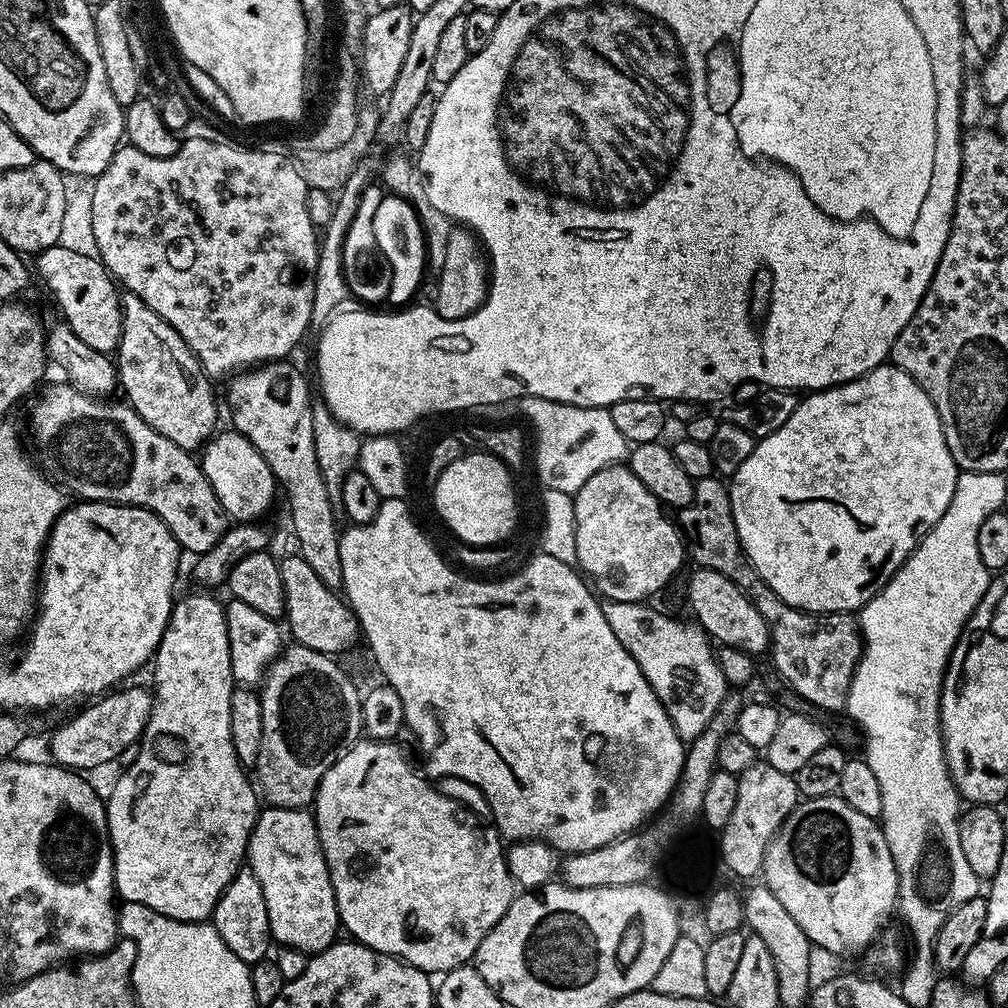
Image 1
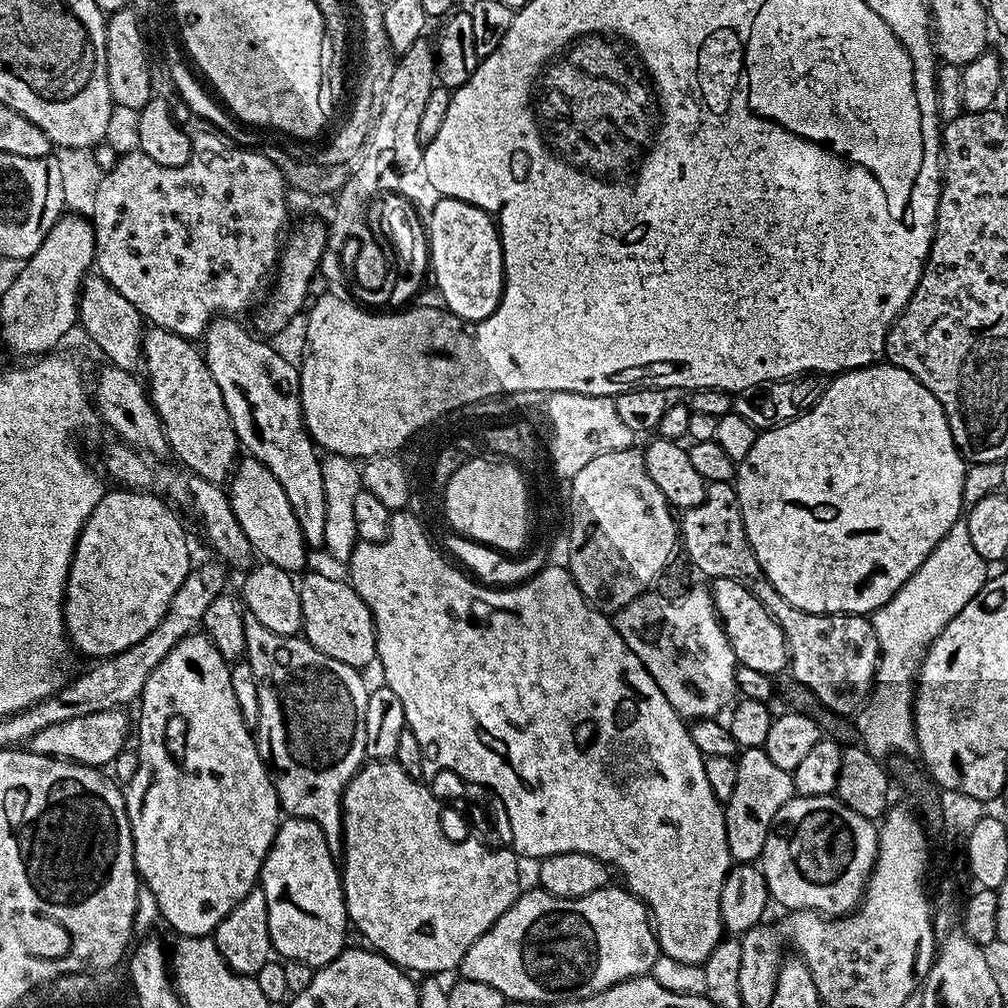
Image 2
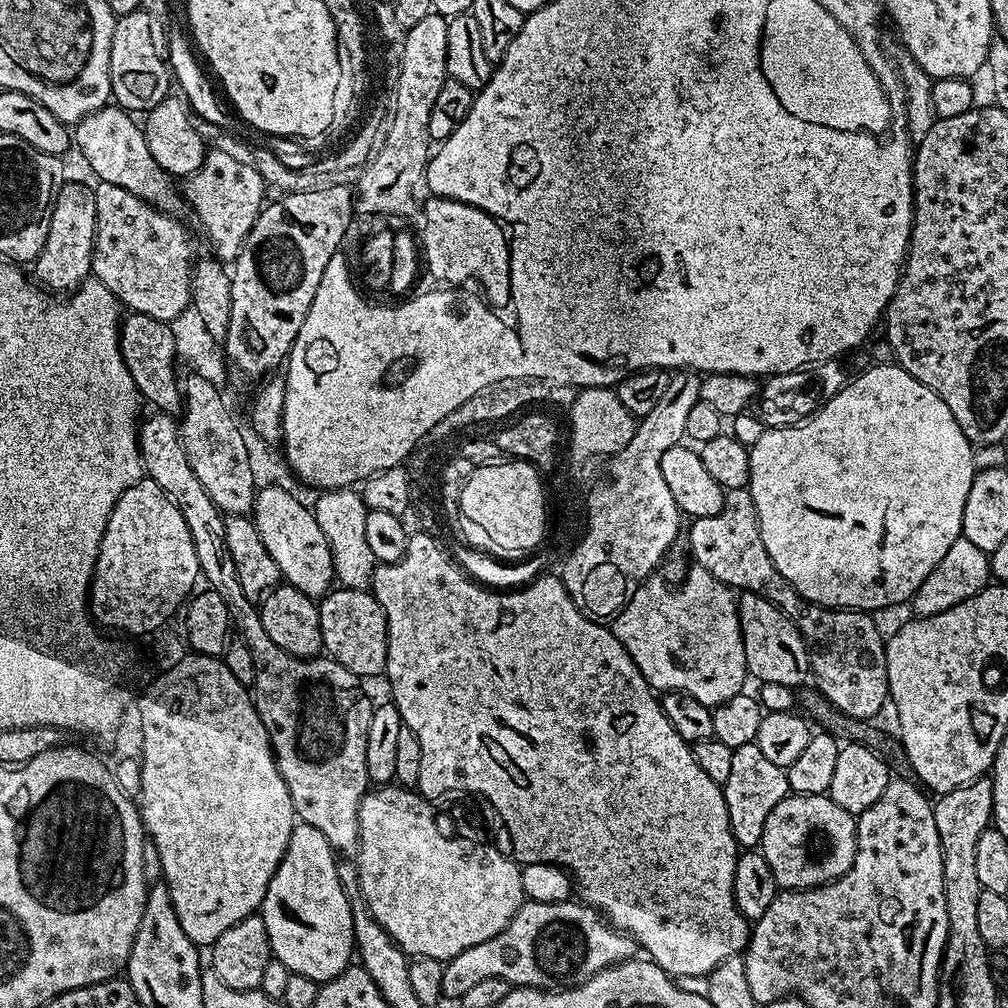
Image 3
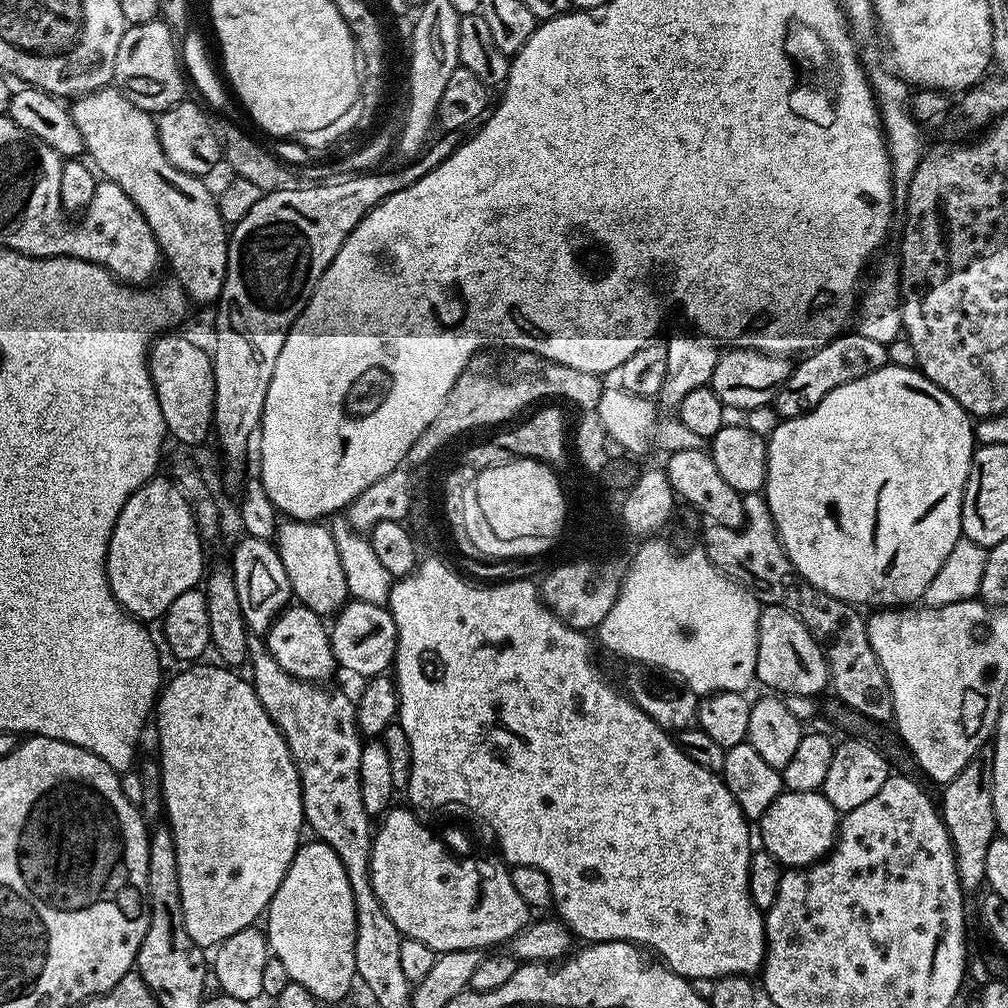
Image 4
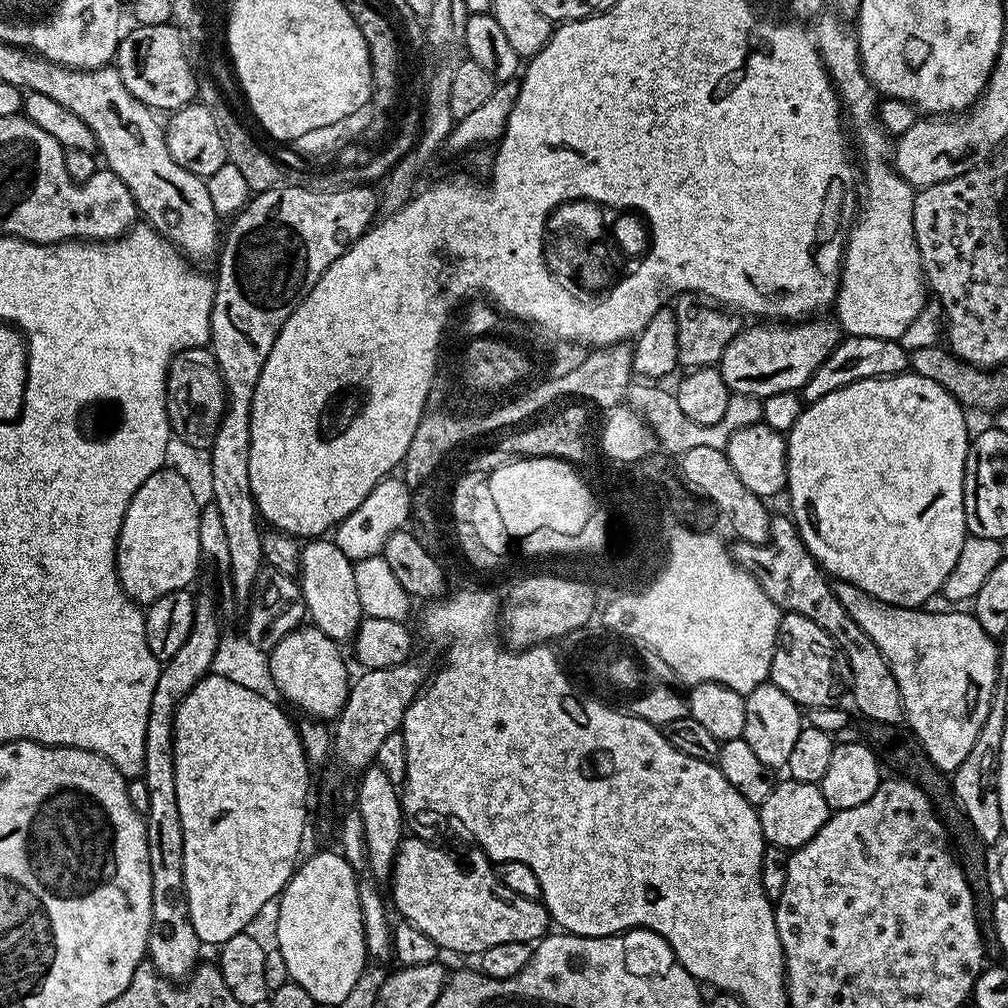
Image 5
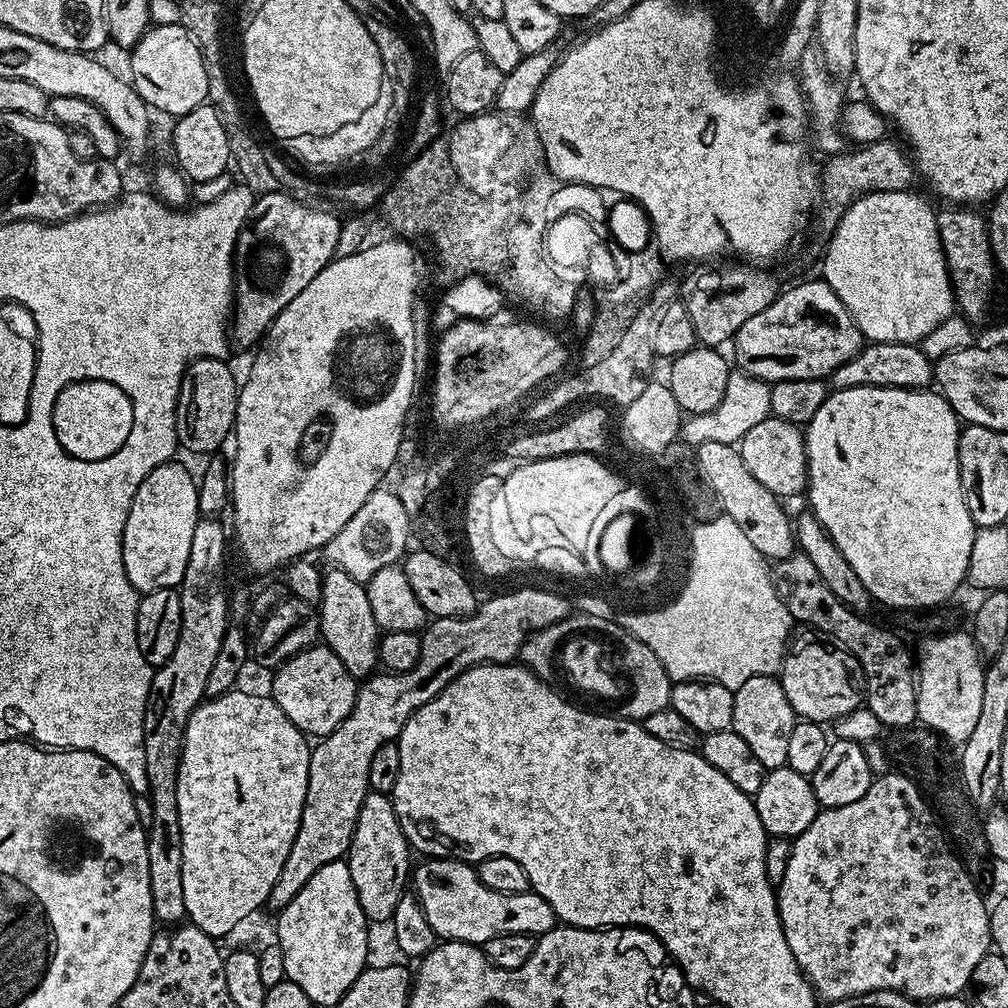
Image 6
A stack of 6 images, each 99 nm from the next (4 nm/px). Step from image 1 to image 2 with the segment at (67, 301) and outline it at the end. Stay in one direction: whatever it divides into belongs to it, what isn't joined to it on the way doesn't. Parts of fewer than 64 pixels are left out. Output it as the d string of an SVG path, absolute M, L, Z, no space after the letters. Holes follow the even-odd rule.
M88 274L84 277L83 284L80 287L80 310L78 313L78 324L84 332L100 347L100 352L105 357L107 363L118 366L127 372L136 372L142 364L142 349L144 346L144 334L146 331L146 321L140 312L131 302L126 302L110 282L106 282L104 277L99 274Z

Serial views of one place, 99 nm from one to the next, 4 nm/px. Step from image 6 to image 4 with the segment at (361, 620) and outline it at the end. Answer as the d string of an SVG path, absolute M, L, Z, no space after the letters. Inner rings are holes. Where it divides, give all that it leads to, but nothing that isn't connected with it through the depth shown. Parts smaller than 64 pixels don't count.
M288 520L279 525L274 543L280 551L282 566L286 566L293 597L299 603L325 618L348 603L346 574L342 574L342 561L338 559L338 546L334 546L331 527L310 520Z

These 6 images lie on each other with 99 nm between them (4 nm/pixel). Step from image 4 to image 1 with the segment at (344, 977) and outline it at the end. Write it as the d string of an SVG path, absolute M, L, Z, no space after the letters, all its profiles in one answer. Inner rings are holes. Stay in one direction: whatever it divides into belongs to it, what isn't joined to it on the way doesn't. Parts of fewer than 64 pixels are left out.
M265 807L257 815L256 826L248 843L247 867L252 869L262 886L266 898L266 910L270 918L273 941L285 948L315 954L337 943L336 928L341 927L338 906L334 898L334 886L330 882L330 870L326 866L324 851L318 838L316 821L311 811L302 808Z

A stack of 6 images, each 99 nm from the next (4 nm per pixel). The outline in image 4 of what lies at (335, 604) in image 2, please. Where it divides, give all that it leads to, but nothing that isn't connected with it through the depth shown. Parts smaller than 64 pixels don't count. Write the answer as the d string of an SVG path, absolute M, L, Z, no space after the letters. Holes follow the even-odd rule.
M349 599L348 603L335 613L330 624L330 635L336 663L341 669L345 668L356 676L364 676L363 678L375 678L393 667L398 630L385 605Z

